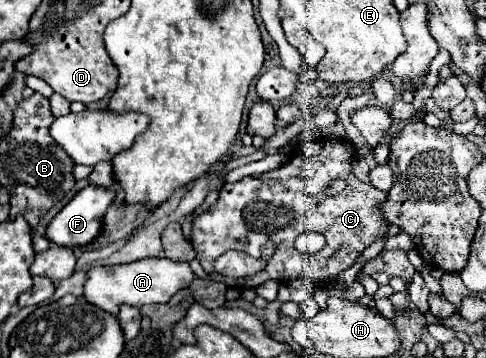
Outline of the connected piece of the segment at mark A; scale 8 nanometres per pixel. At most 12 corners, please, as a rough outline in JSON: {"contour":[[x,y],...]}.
{"contour":[[144,258],[94,266],[86,302],[164,304],[194,280],[188,264]]}

